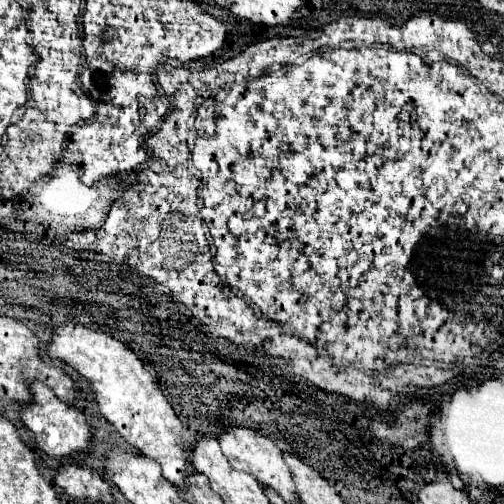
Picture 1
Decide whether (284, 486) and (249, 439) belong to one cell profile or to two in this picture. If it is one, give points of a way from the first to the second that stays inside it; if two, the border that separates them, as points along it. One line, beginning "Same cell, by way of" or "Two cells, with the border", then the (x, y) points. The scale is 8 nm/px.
Same cell, by way of (284, 485)

